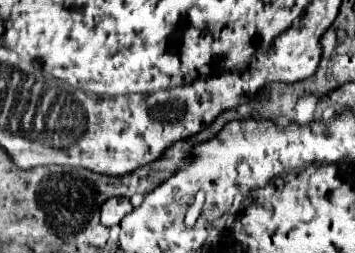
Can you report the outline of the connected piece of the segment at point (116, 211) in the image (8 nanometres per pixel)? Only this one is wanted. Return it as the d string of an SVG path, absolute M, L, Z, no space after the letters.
M112 197L112 199L108 199L102 205L102 219L100 221L102 221L102 225L112 227L112 225L120 223L122 217L128 215L132 209L134 207L132 207L130 199L126 199L126 197Z

